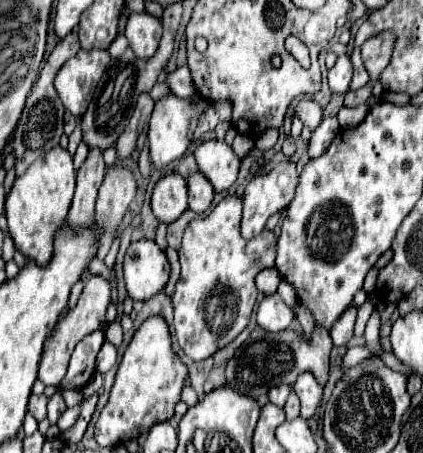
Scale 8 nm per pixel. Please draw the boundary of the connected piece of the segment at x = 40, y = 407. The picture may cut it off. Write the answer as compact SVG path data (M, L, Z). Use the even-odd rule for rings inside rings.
M32 395L28 403L28 413L36 417L36 421L42 421L46 417L46 395Z

